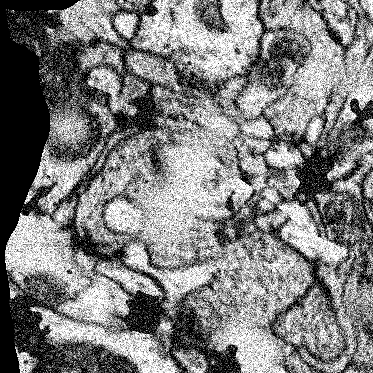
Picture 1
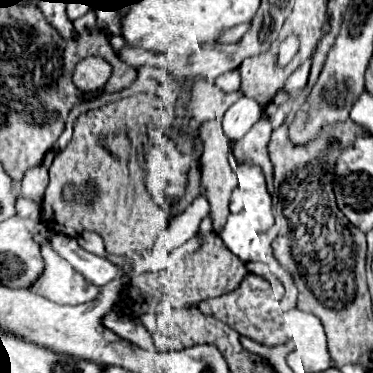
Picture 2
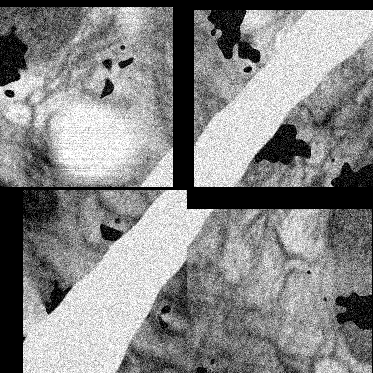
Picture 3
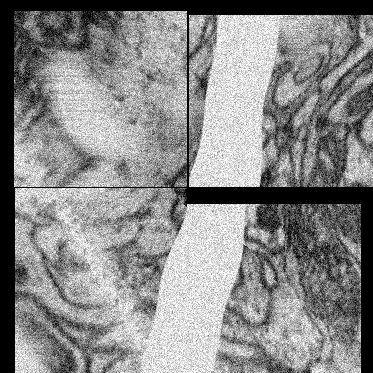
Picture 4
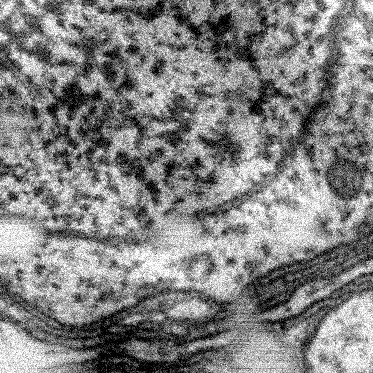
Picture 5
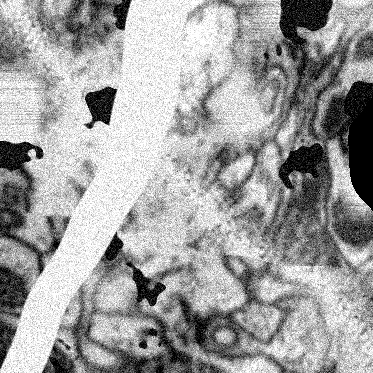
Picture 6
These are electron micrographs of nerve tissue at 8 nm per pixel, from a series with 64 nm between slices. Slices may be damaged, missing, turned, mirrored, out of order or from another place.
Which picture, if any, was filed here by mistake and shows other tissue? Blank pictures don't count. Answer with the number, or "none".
5

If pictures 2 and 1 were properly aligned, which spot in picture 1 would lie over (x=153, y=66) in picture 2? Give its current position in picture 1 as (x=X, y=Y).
(x=162, y=80)

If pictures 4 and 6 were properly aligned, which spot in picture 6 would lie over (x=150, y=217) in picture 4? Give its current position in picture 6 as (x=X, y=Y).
(x=198, y=264)

